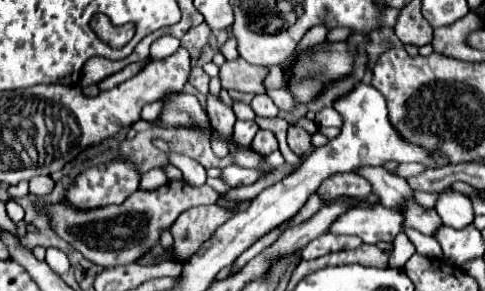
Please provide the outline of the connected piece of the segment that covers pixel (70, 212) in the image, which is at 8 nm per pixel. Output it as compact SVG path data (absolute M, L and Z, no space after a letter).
M170 180L156 190L136 190L120 206L104 206L100 210L80 212L66 204L46 204L38 212L50 220L50 228L72 248L82 252L94 264L112 268L112 264L132 264L144 254L150 254L160 242L160 234L168 230L184 210L214 204L218 196L220 194L206 184L196 188L184 180Z

